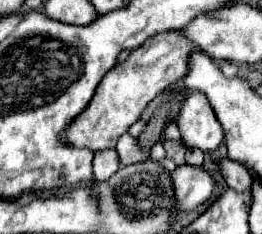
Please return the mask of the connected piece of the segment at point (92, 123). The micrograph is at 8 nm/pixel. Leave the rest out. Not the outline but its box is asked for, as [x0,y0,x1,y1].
[61,30,197,150]

